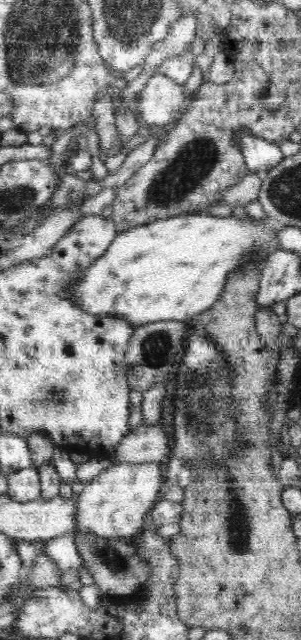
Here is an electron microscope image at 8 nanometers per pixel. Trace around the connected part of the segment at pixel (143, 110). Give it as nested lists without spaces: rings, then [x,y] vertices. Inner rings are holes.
[[[164,72],[154,74],[140,92],[140,103],[133,107],[141,124],[152,129],[169,128],[186,109],[184,84]]]

